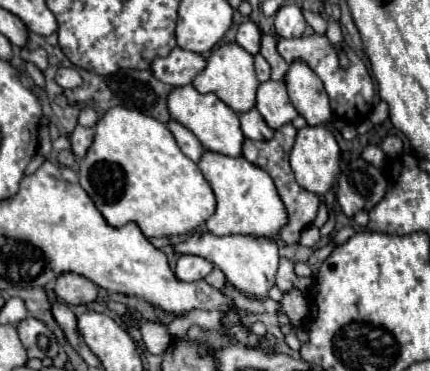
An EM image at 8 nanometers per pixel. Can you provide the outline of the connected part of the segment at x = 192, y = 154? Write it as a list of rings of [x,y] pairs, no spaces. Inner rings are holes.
[[[170,119],[166,123],[166,127],[172,131],[172,135],[174,135],[178,147],[182,149],[182,153],[188,155],[192,161],[198,161],[200,155],[202,155],[202,151],[204,151],[204,147],[196,139],[196,135],[192,131],[188,131],[184,125],[180,125],[178,121],[174,121],[174,119]]]

